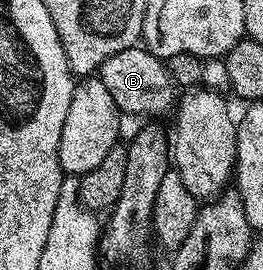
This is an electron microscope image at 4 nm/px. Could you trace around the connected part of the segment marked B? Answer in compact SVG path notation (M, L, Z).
M137 44L110 56L110 60L100 65L98 77L106 84L110 96L114 96L114 104L121 115L141 114L144 120L156 120L159 114L171 115L178 102L176 86L164 66L167 65L162 59Z

